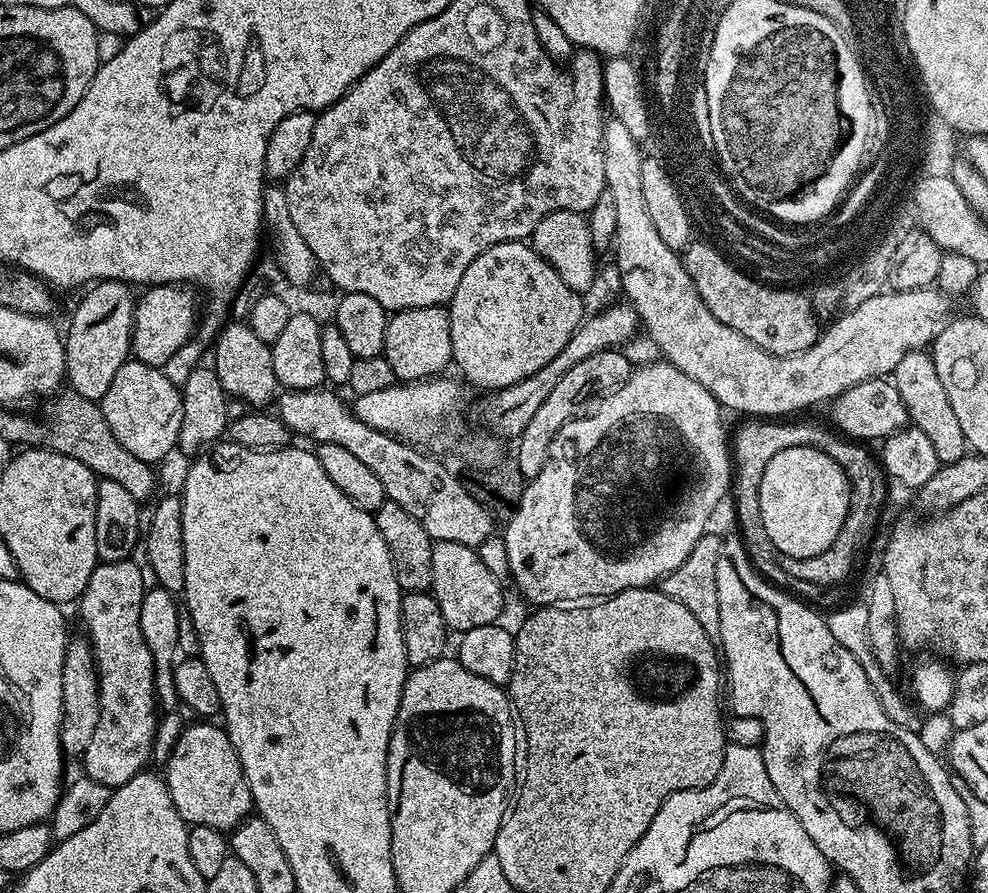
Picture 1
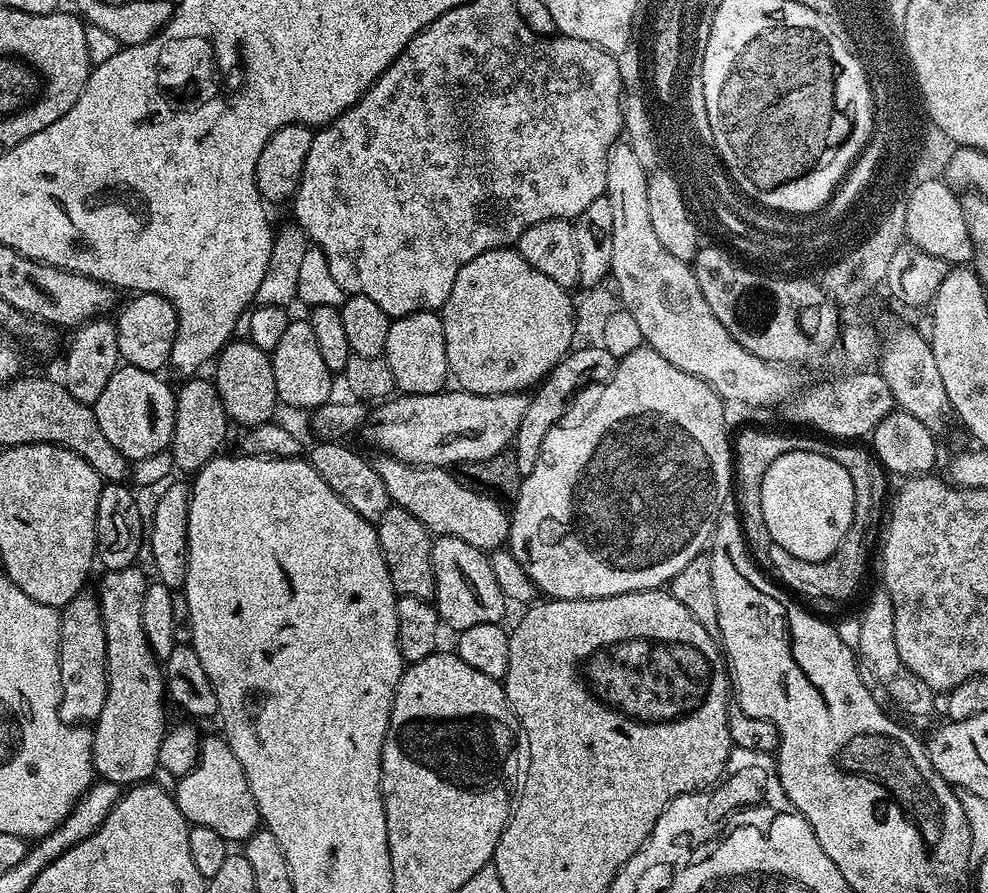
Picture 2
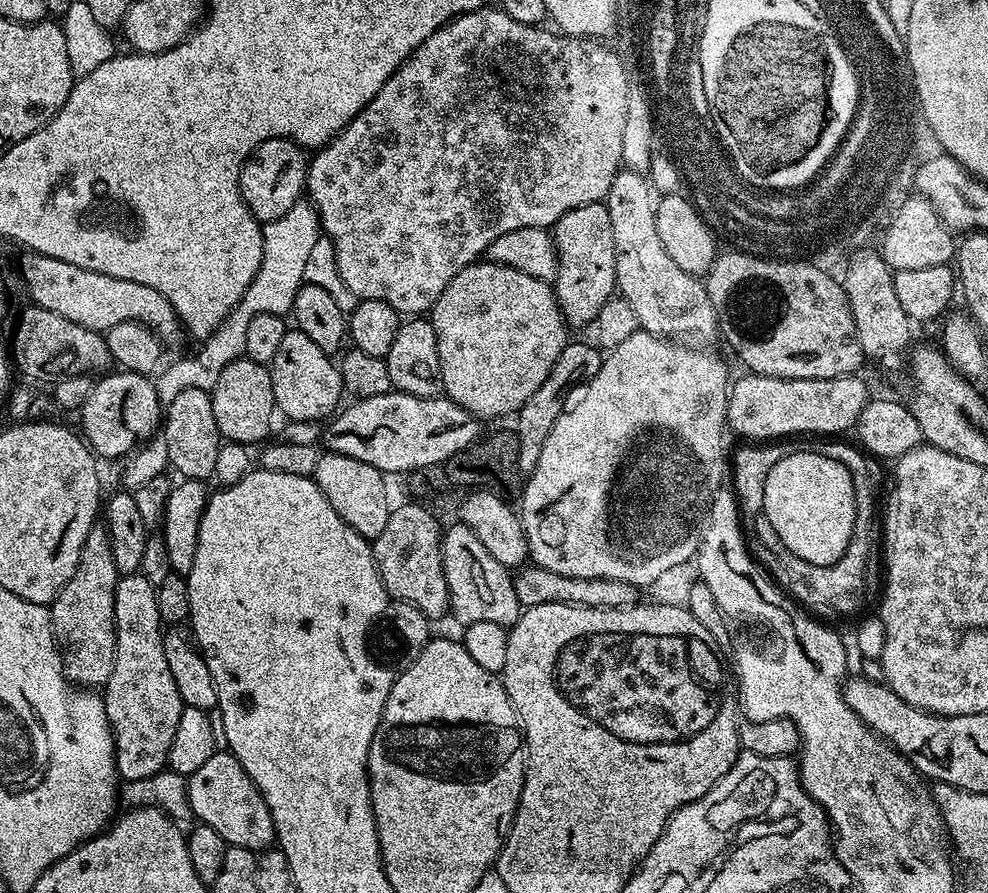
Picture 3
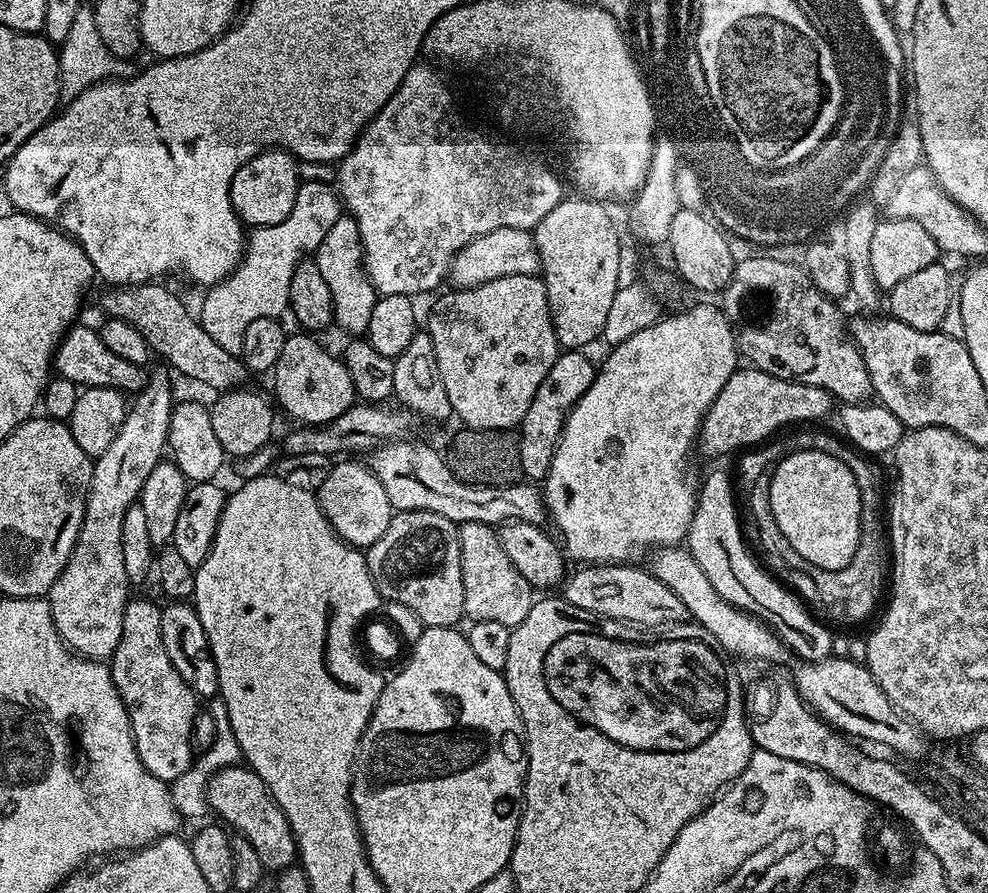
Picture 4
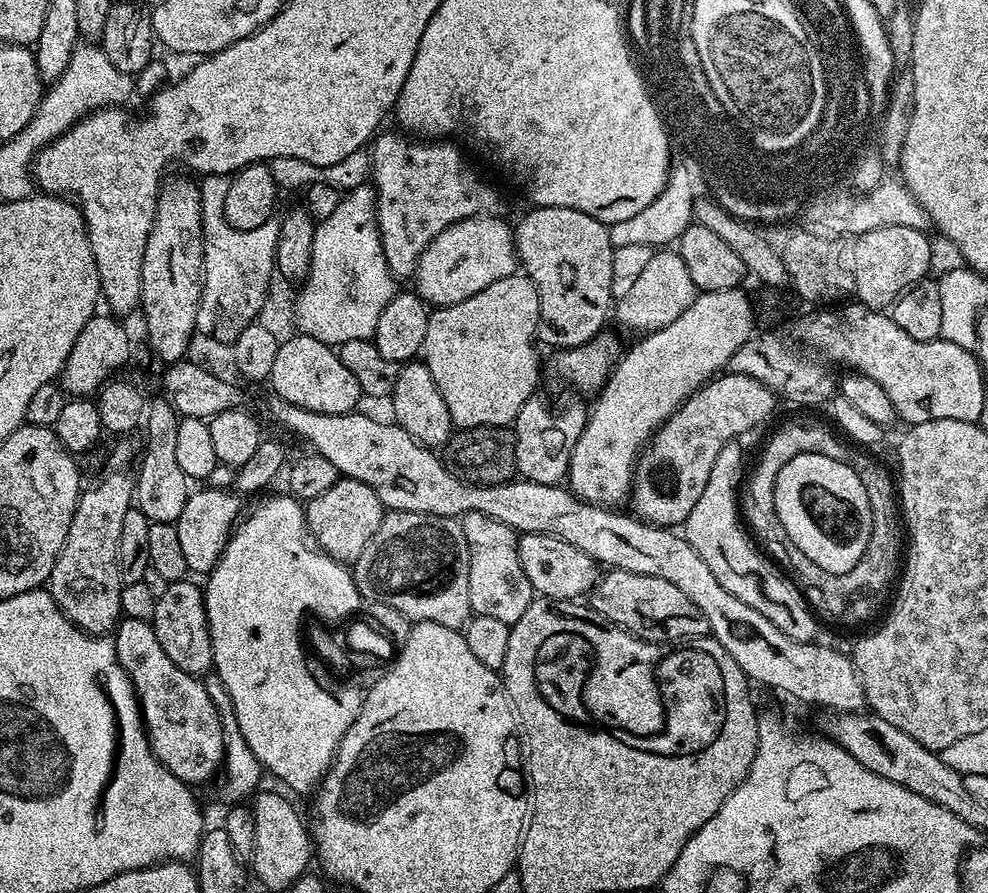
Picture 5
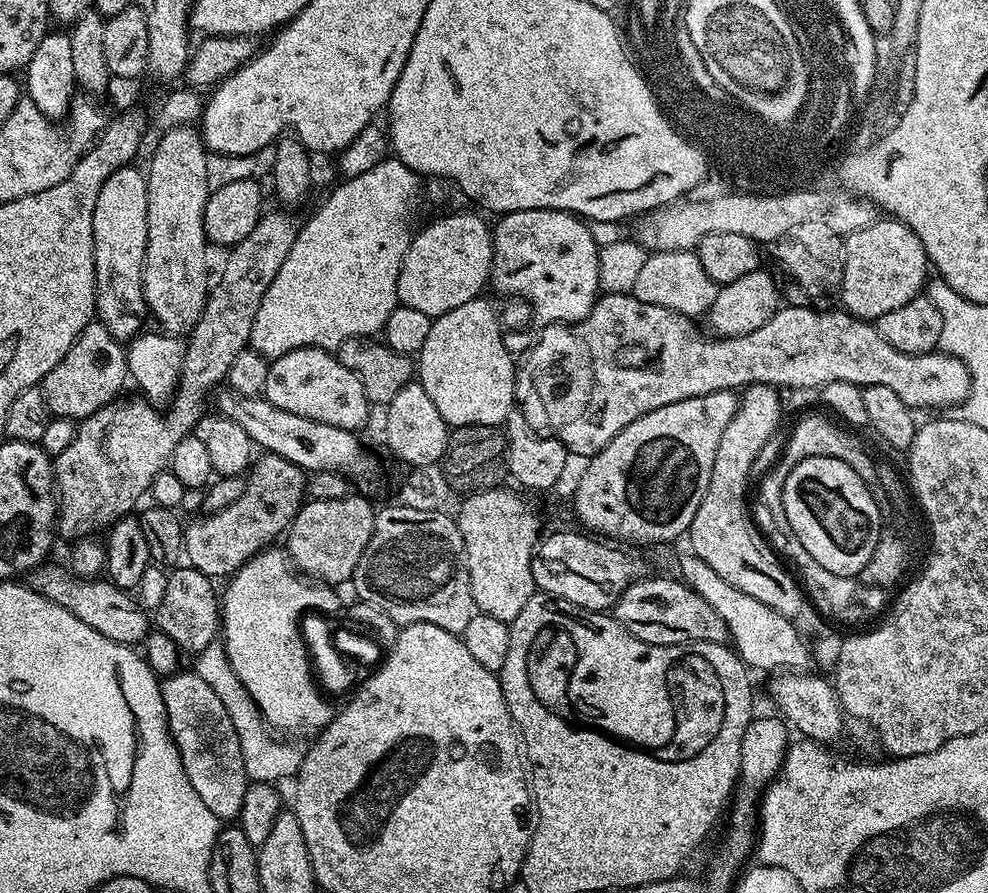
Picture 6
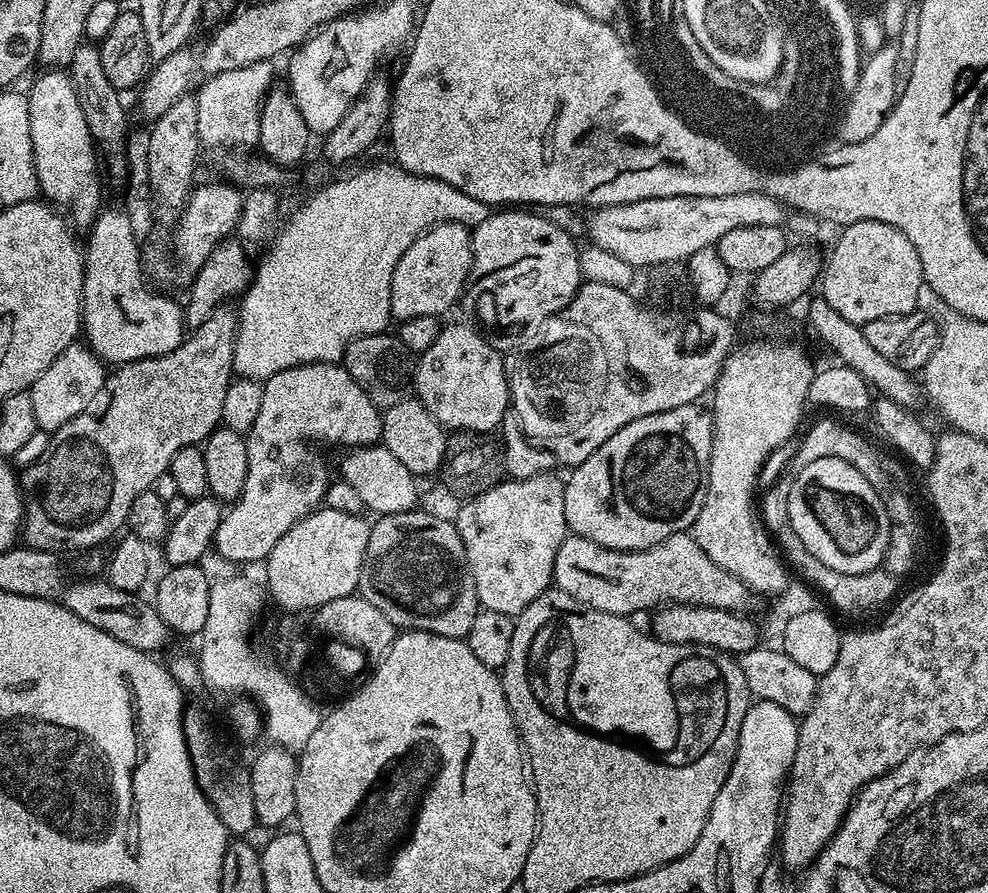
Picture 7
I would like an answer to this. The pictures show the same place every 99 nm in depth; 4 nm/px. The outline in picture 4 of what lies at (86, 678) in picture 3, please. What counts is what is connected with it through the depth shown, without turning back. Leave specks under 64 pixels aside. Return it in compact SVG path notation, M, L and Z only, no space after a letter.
M158 364L152 374L150 372L147 375L144 388L135 393L114 442L110 442L110 446L106 446L106 450L102 450L102 454L95 457L90 478L90 490L86 498L86 510L82 518L82 526L78 530L78 538L74 542L74 550L62 574L58 574L54 586L46 597L52 611L52 621L58 630L60 639L76 655L86 660L107 661L114 654L122 638L122 618L130 599L130 593L128 593L130 581L126 574L126 562L122 558L122 518L126 518L128 507L139 501L140 491L150 472L165 459L170 414L174 407L170 375L172 375L172 370L165 364Z

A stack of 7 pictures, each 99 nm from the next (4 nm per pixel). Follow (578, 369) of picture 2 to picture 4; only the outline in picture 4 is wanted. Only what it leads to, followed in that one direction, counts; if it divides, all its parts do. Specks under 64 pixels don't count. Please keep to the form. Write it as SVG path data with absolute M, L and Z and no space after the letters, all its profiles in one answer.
M564 350L557 355L554 366L550 366L550 374L542 378L542 386L538 386L538 394L534 394L534 402L530 402L530 410L526 410L526 418L518 425L522 470L529 481L543 481L572 407L594 382L598 368L595 363L592 365L588 354L584 350Z

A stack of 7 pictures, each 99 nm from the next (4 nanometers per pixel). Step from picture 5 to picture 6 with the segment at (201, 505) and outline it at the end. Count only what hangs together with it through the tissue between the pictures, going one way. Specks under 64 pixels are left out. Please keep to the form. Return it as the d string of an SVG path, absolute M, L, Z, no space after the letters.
M264 454L251 465L246 479L248 485L238 498L222 510L205 515L184 528L183 555L187 563L202 574L213 578L231 577L250 558L265 551L276 539L287 533L297 510L306 500L304 469L286 462L286 458Z

